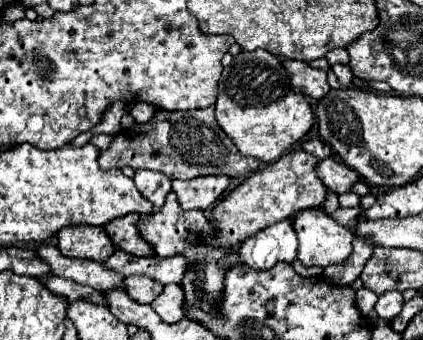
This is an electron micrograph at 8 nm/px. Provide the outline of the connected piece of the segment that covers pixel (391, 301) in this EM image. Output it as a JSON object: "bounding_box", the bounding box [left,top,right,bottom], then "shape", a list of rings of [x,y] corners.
{"bounding_box":[375,290,403,320],"shape":[[[397,290],[397,292],[385,292],[379,296],[377,304],[375,304],[375,310],[379,314],[379,318],[383,320],[391,320],[393,316],[397,316],[403,308],[403,294]]]}

